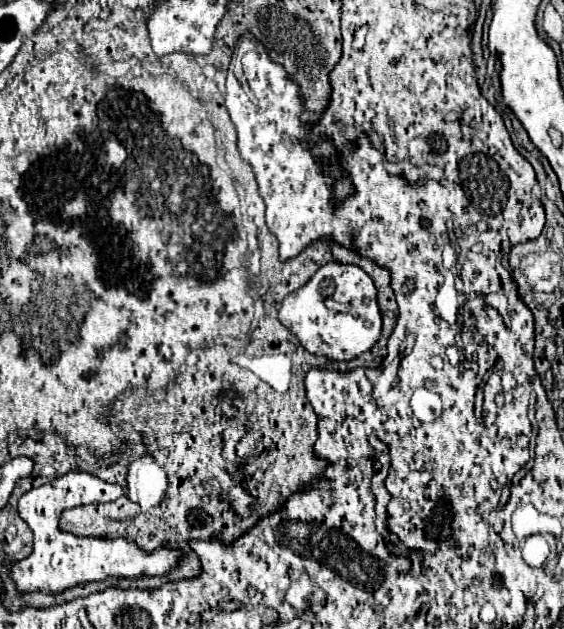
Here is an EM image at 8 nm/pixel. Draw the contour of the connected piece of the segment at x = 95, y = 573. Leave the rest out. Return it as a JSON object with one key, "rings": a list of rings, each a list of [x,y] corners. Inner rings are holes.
{"rings":[[[54,481],[36,487],[24,493],[18,501],[20,517],[30,525],[34,531],[34,551],[30,557],[14,565],[12,577],[20,591],[44,591],[44,593],[58,593],[68,587],[86,583],[86,581],[102,581],[110,575],[116,577],[138,577],[138,575],[164,575],[170,567],[176,565],[180,551],[158,549],[154,553],[140,551],[132,541],[126,539],[86,539],[68,533],[60,533],[58,529],[58,503],[54,503]]]}

